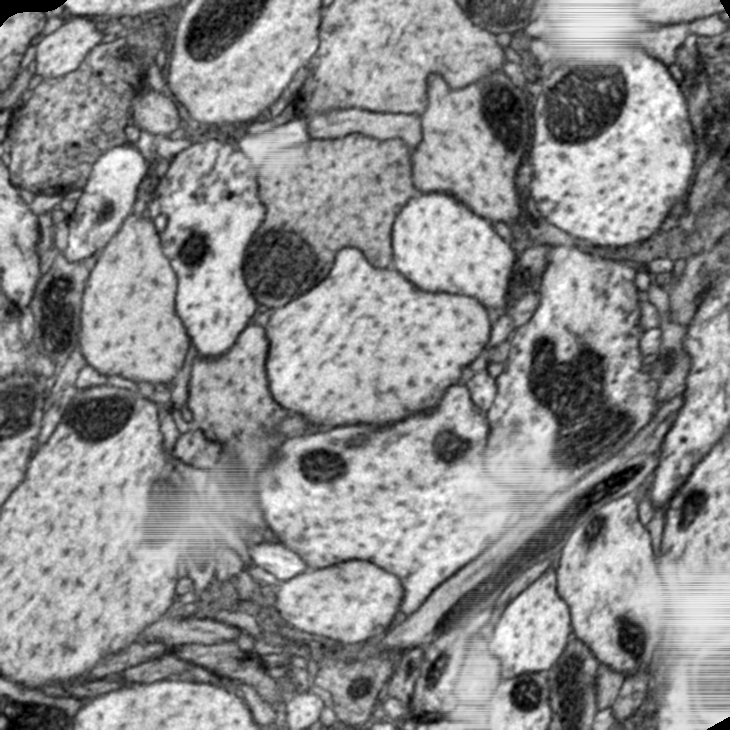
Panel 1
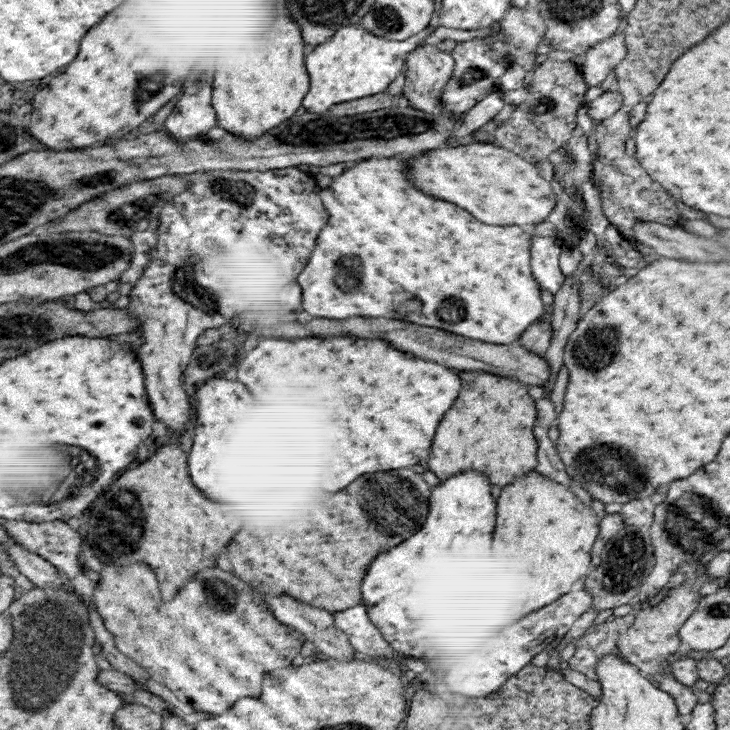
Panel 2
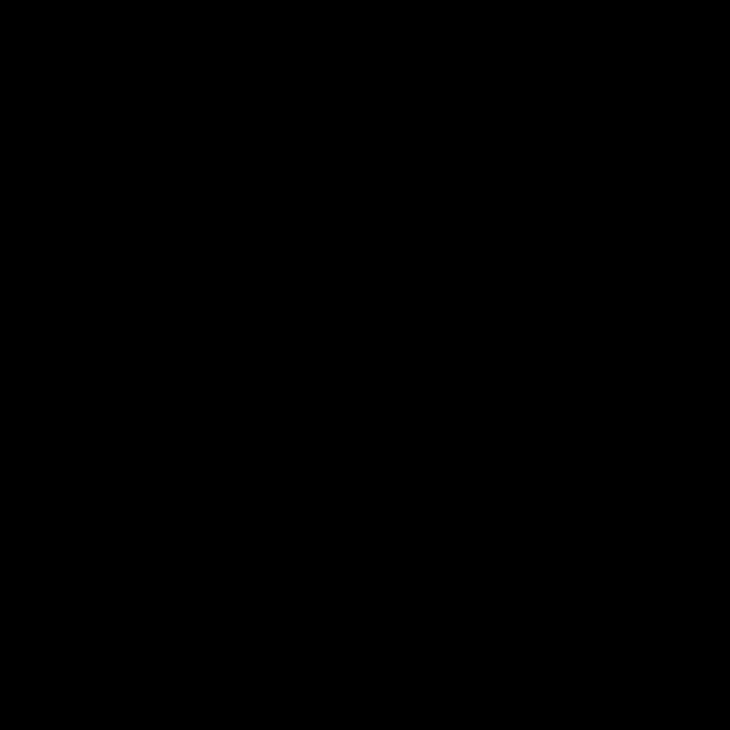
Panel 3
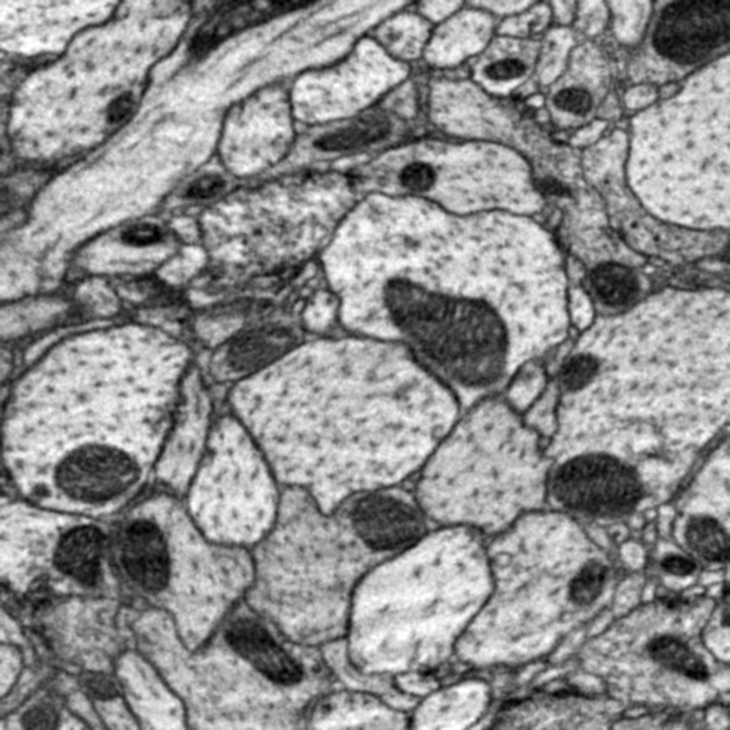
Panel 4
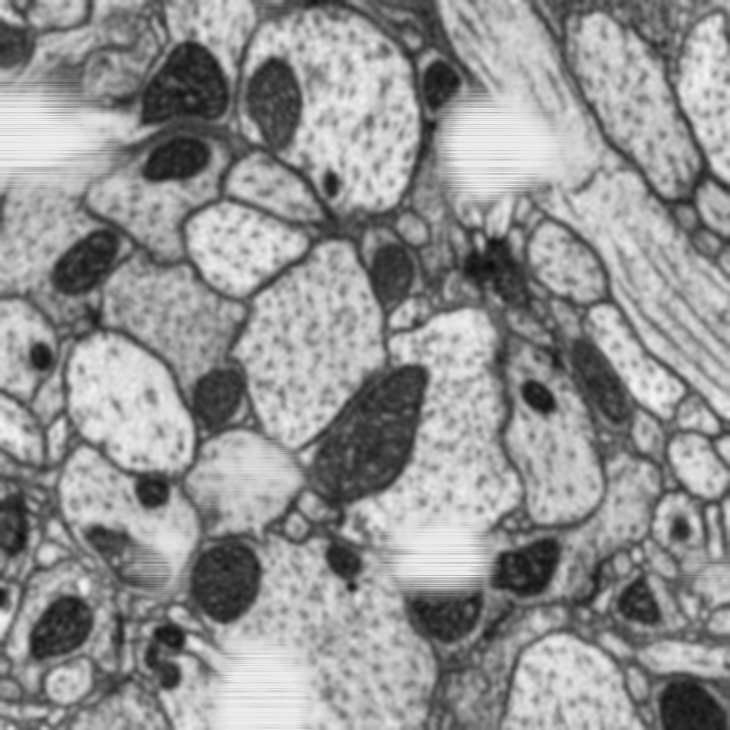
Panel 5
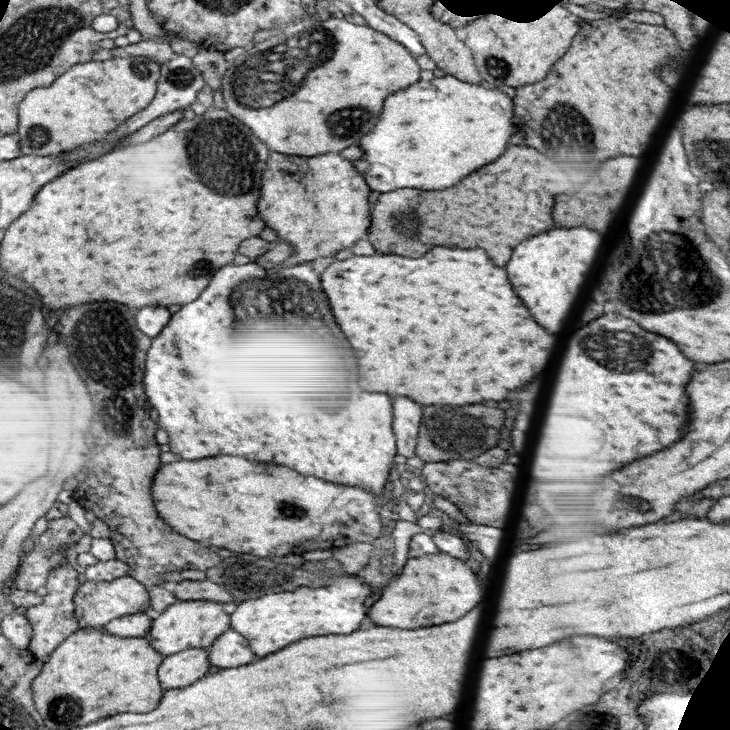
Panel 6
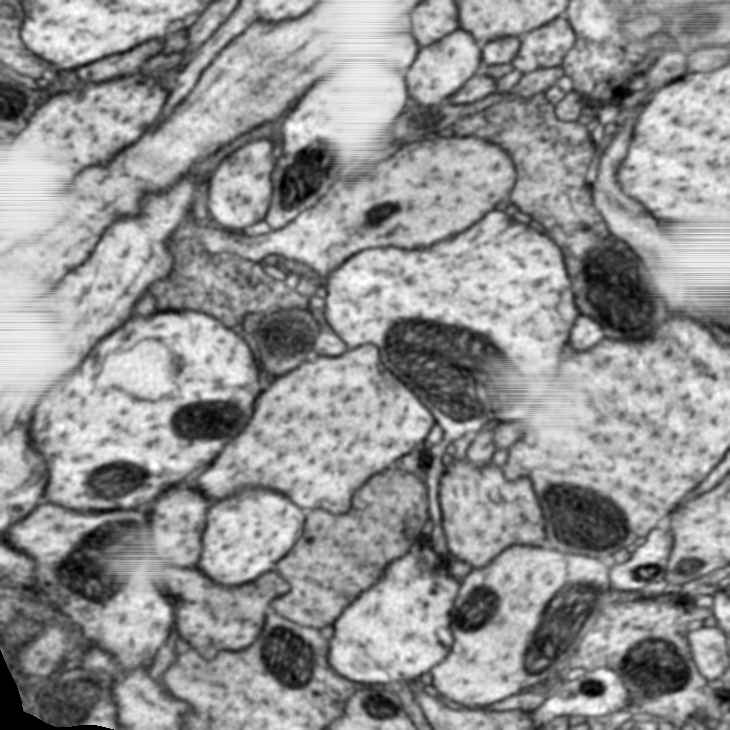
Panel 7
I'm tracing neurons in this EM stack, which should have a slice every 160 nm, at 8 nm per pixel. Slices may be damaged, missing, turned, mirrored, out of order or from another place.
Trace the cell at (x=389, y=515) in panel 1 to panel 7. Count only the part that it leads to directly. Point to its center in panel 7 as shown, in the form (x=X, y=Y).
(x=463, y=326)

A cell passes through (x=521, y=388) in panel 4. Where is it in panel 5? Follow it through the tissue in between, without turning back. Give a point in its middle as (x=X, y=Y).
(x=315, y=509)

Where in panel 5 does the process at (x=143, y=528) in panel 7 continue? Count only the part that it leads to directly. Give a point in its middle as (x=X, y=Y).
(x=193, y=79)

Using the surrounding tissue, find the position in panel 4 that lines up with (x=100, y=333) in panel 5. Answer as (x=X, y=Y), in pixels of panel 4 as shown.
(x=345, y=648)

